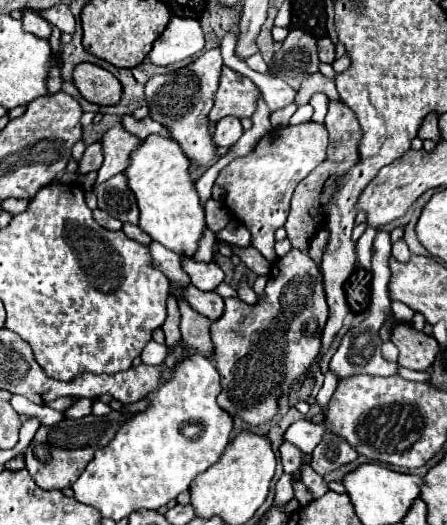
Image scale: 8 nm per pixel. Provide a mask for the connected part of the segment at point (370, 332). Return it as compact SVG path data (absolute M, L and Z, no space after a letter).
M377 233L375 241L373 241L373 261L371 261L371 269L373 269L373 281L371 281L371 313L369 317L359 323L357 327L349 329L339 345L339 349L335 351L335 355L331 357L329 369L335 373L335 377L341 379L349 379L349 375L393 375L397 373L397 363L389 363L381 357L381 337L379 337L379 329L389 313L389 279L391 279L391 269L389 269L389 259L391 259L391 241L389 241L389 233Z

